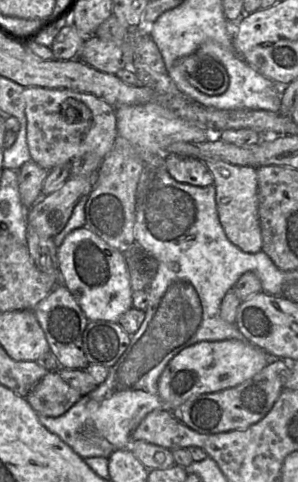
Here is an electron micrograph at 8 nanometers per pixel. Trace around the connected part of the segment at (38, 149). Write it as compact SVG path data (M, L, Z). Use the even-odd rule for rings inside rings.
M26 87L22 96L25 101L27 120L27 144L31 160L50 171L53 168L72 162L76 157L93 153L104 159L111 151L117 135L115 108L94 95L68 89L48 89Z

